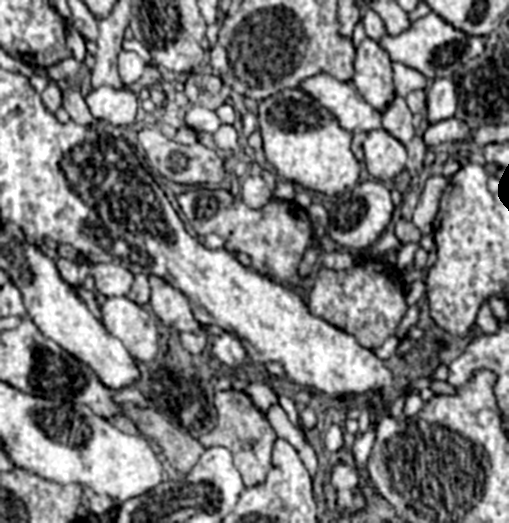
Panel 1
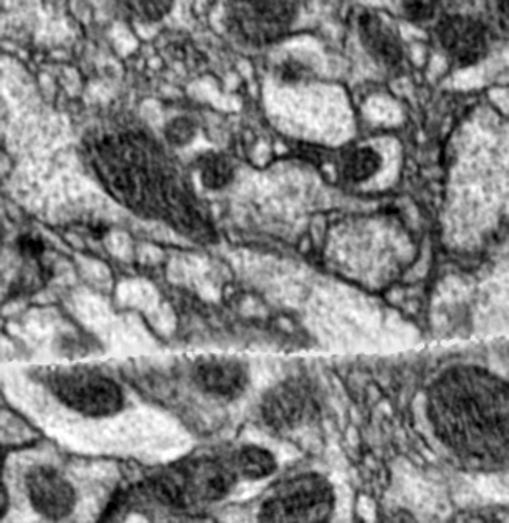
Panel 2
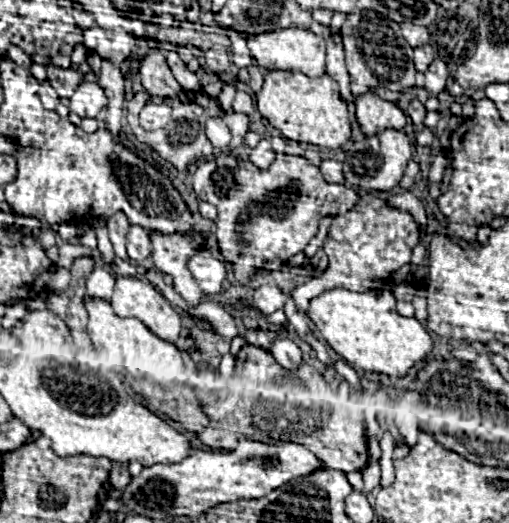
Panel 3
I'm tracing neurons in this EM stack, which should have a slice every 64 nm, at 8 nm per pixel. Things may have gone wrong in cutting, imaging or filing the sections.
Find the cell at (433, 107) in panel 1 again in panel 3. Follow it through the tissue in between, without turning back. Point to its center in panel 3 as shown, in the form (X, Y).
(436, 76)

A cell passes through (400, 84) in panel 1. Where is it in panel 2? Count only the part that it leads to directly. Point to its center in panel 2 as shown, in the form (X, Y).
(408, 32)

